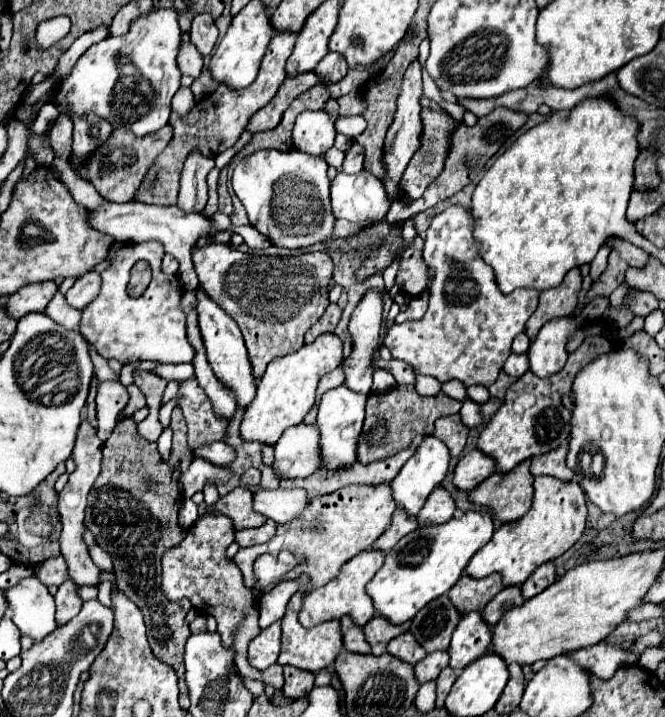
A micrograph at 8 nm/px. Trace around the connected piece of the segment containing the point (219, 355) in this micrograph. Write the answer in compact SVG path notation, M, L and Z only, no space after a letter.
M197 289L197 315L199 315L199 329L201 329L201 337L203 337L203 345L207 349L207 361L213 367L215 375L219 377L219 381L223 381L223 385L229 385L235 395L237 395L237 407L247 407L251 403L251 399L255 397L255 389L257 389L257 379L253 375L253 365L243 341L243 335L239 331L239 325L233 321L233 317L229 313L225 313L203 289Z

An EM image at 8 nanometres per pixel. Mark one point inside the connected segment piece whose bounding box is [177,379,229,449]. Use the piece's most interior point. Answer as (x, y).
(205, 426)

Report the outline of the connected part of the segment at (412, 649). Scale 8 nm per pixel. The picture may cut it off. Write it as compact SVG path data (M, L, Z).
M411 631L395 637L395 639L387 645L387 653L391 653L393 657L397 657L397 659L401 659L401 661L411 663L411 665L415 665L417 661L421 661L421 659L427 655L427 651L415 641L415 637L413 637Z

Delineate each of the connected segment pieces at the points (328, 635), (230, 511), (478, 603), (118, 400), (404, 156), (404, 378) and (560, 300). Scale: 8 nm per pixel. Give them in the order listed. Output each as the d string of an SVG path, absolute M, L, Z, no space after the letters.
M295 593L291 597L291 601L287 603L287 613L283 617L283 645L281 645L281 655L279 655L279 663L281 665L293 665L311 673L317 673L325 667L329 667L335 657L339 655L339 651L343 649L343 635L341 635L341 621L325 621L313 629L305 629L299 623L299 609L303 605L305 595L303 593Z
M237 487L227 497L221 497L211 512L208 511L205 502L202 502L198 506L198 513L199 515L203 515L203 513L229 515L233 519L235 529L261 527L267 521L265 515L261 515L253 509L253 493L245 487Z
M499 573L487 575L483 579L463 575L463 581L459 581L455 589L451 589L449 597L461 613L469 613L475 609L483 609L503 587L503 577Z
M101 381L95 401L97 401L99 439L105 441L113 431L113 423L117 421L117 415L125 409L129 395L119 381Z
M415 59L409 69L405 71L405 79L403 79L403 85L401 85L401 93L397 97L397 111L395 111L395 119L387 131L387 139L385 139L385 155L383 155L383 161L387 163L387 175L383 179L385 183L385 189L387 189L387 195L389 199L397 197L399 193L399 177L403 175L407 163L411 161L413 157L413 151L415 147L419 147L419 133L421 133L421 63L419 59Z
M375 357L375 359L373 359L373 368L374 370L383 368L390 371L398 385L413 385L416 380L416 374L411 365L403 361L392 360L387 362Z
M571 269L571 273L567 273L567 277L563 279L563 283L559 287L551 287L547 291L541 291L539 295L539 307L537 311L531 315L531 319L525 325L525 333L535 339L539 329L545 325L547 319L553 317L563 317L563 315L571 315L575 305L577 305L577 295L581 289L581 271Z

